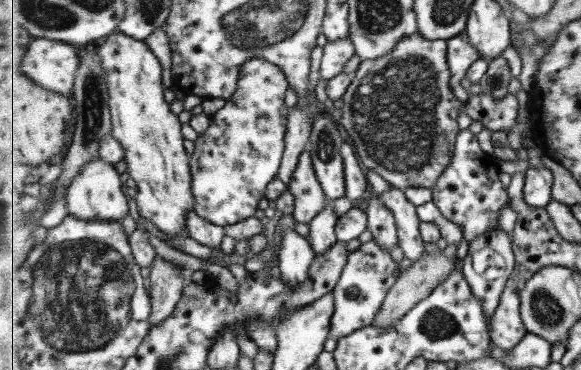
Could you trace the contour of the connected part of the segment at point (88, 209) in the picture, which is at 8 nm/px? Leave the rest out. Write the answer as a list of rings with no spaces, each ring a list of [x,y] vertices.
[[[96,158],[84,166],[82,174],[74,178],[74,184],[68,188],[67,206],[69,215],[78,220],[108,220],[108,222],[122,222],[131,212],[132,207],[128,206],[128,195],[125,193],[124,177],[118,174],[113,164]]]

